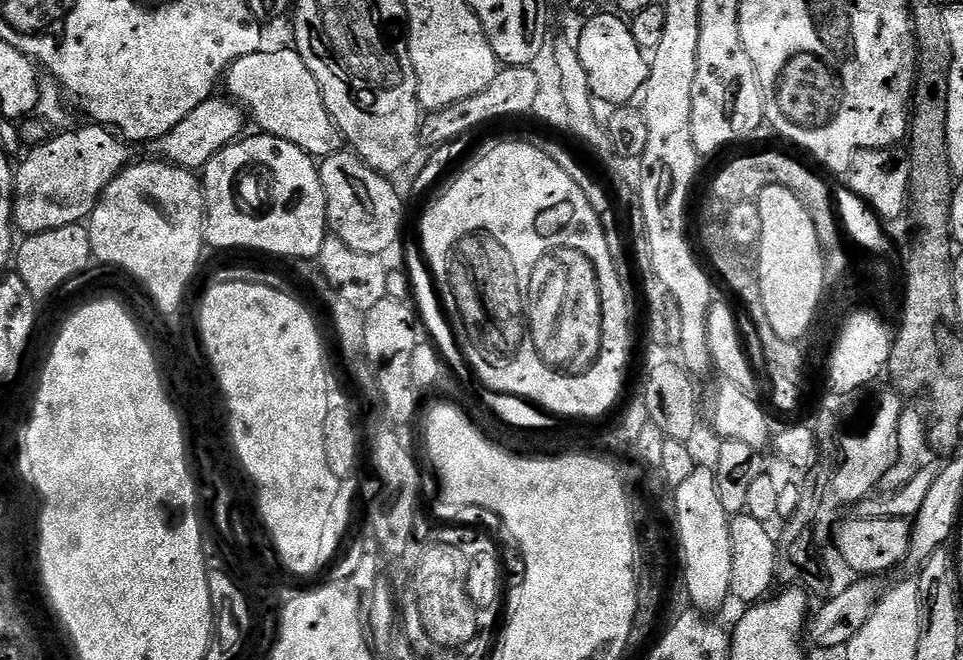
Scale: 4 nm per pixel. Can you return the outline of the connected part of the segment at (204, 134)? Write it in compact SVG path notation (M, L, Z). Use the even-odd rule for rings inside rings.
M213 98L202 102L198 110L190 110L190 114L186 114L186 118L182 118L182 122L178 122L178 126L170 130L170 134L162 134L162 138L147 145L147 155L163 163L173 164L175 168L202 170L210 162L210 158L224 151L229 144L237 143L245 131L245 113L231 99L223 99Z

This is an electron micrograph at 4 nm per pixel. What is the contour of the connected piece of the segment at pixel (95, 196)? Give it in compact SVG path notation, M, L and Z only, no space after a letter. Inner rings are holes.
M77 126L72 131L61 131L42 144L31 149L28 157L25 155L15 169L16 195L12 202L12 219L21 233L33 236L46 230L58 230L62 226L79 224L87 221L100 196L114 182L114 178L123 172L130 163L128 157L129 145L117 133L103 126Z

